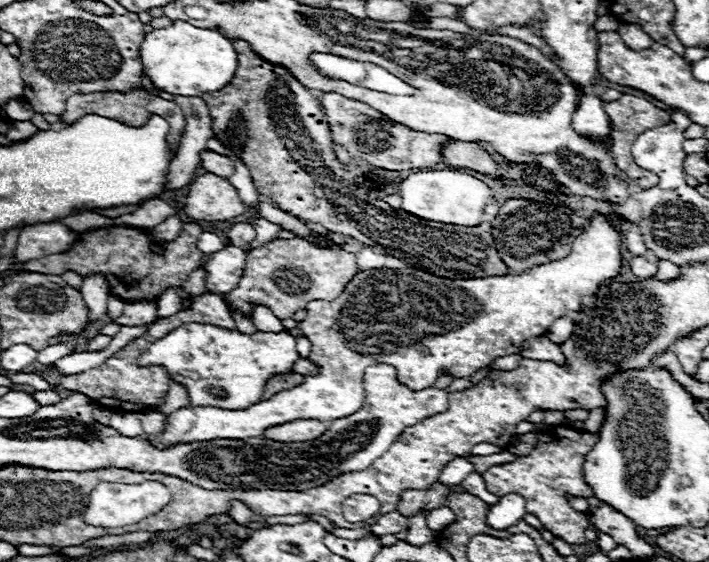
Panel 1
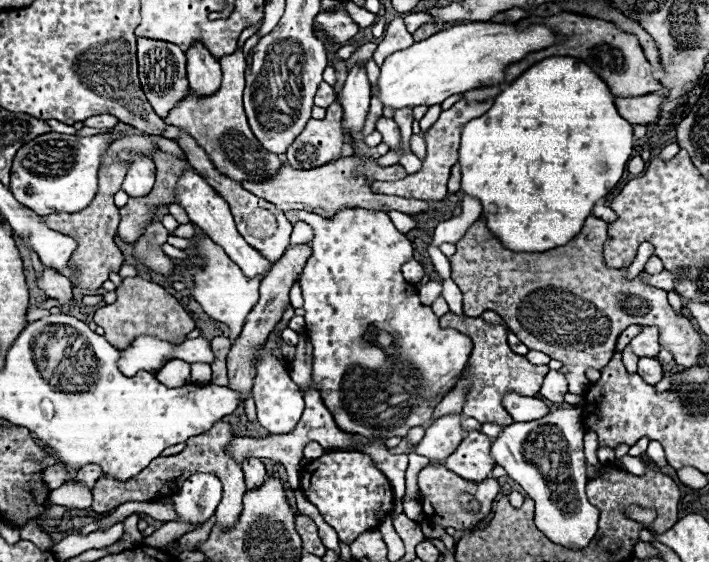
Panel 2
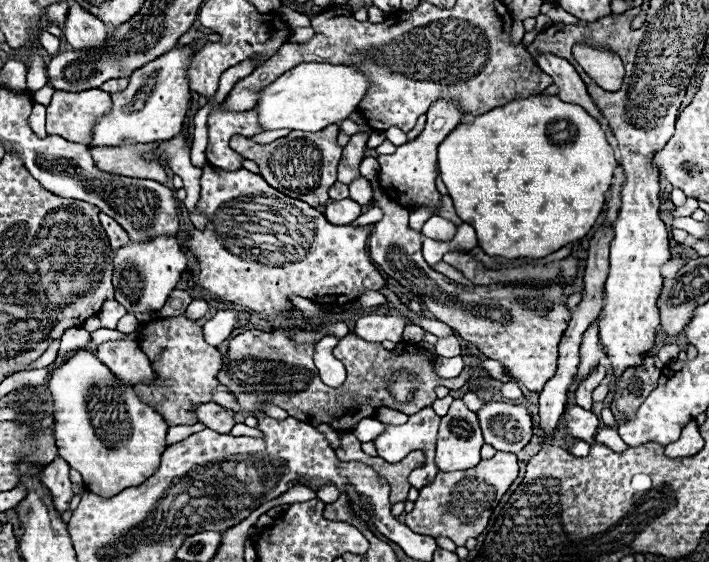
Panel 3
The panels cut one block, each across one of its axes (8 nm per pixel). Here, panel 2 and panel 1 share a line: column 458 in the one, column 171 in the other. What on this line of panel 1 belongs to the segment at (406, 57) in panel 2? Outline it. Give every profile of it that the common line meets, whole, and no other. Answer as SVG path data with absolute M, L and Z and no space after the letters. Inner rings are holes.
M176 20L168 28L156 28L142 42L142 66L148 78L164 92L176 96L200 96L224 88L236 66L236 50L232 42L210 28L196 28L184 20Z

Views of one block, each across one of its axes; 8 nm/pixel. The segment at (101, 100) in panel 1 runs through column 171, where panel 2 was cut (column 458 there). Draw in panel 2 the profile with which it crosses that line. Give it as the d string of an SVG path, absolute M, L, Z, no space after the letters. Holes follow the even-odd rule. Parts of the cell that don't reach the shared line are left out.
M494 98L484 100L484 102L474 102L474 100L458 100L450 110L444 110L438 118L436 124L428 128L424 134L426 140L426 158L422 160L422 168L416 174L408 174L406 178L398 182L376 182L372 184L372 192L384 192L390 196L416 196L418 200L424 202L440 202L448 196L446 182L450 178L450 168L458 162L458 144L460 144L460 126L466 124L468 120L482 116L490 106L494 104Z

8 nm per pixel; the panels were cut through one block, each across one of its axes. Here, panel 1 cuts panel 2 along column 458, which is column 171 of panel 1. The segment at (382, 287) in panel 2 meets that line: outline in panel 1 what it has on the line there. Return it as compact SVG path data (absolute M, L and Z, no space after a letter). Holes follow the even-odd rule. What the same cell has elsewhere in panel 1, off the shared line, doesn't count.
M186 324L150 344L138 364L162 364L170 372L172 380L186 386L192 406L244 410L262 400L262 392L270 376L292 370L292 364L298 358L296 338L288 332L256 332L246 336L210 324Z

